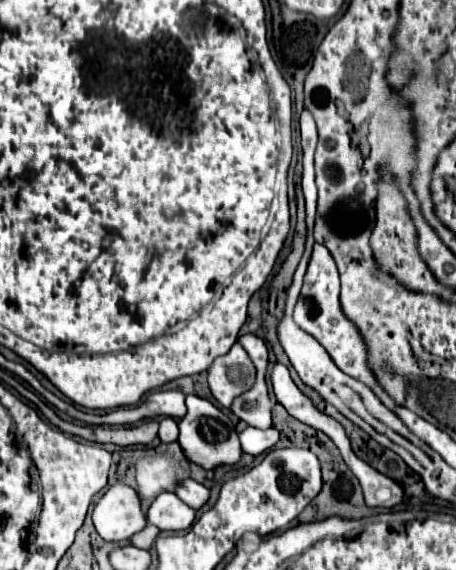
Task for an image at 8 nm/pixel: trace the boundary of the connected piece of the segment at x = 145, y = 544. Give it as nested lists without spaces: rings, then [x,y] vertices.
[[[148,524],[144,530],[136,532],[136,534],[130,538],[130,544],[132,544],[132,546],[136,546],[136,548],[144,548],[144,550],[148,550],[148,548],[154,544],[154,540],[156,540],[158,532],[160,532],[160,530],[158,530],[156,526]]]

